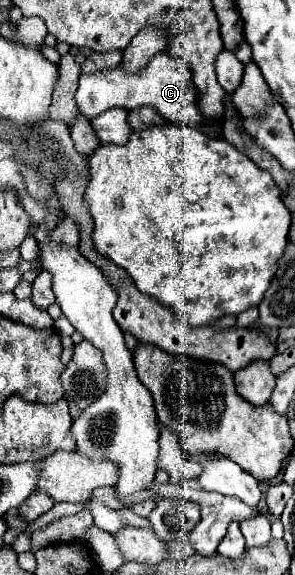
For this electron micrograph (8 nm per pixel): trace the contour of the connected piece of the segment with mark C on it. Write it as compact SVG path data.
M161 52L147 64L147 68L143 68L139 72L111 68L111 70L101 70L95 74L81 74L75 102L77 102L77 110L87 120L93 120L95 116L103 114L105 110L111 110L111 108L135 110L135 108L151 106L167 122L181 122L181 124L199 128L203 122L203 116L201 116L199 108L195 106L195 96L197 96L197 90L193 84L189 64L185 64L181 58Z

